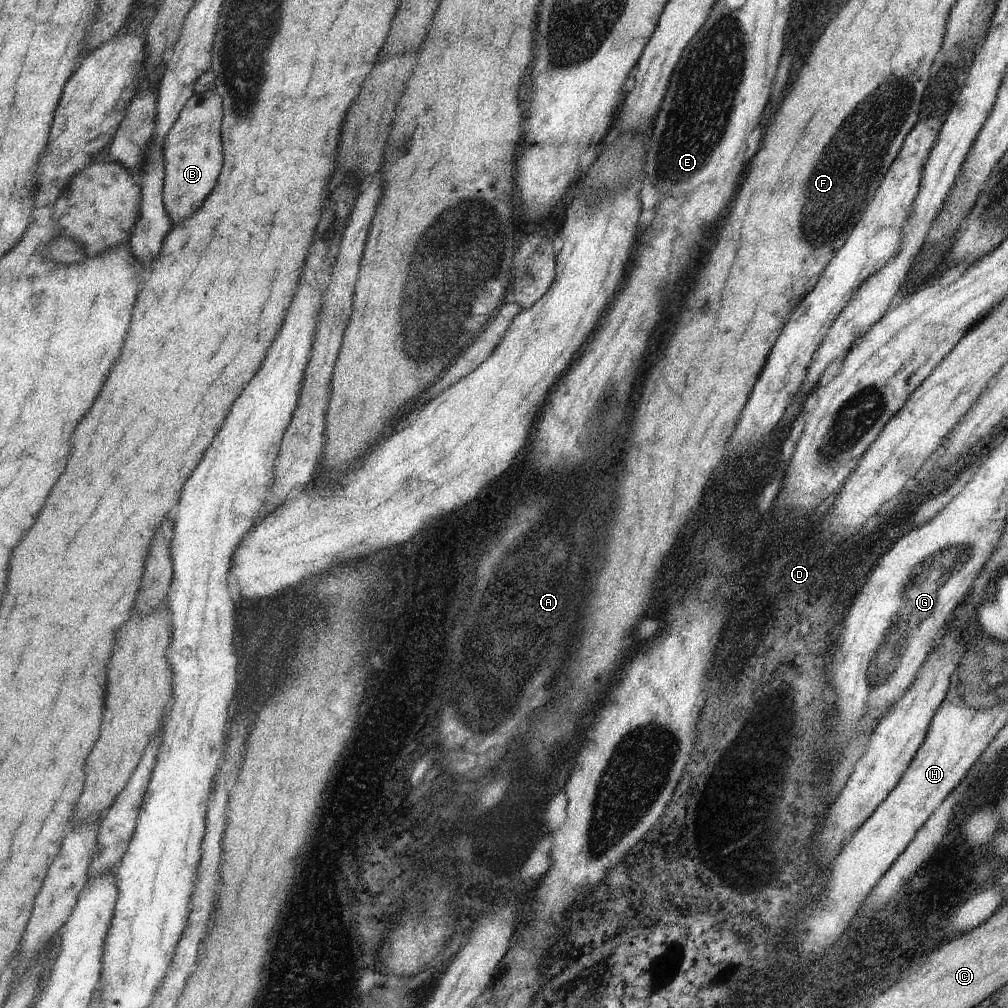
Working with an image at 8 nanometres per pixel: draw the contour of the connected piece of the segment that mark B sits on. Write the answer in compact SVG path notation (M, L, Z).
M215 88L207 92L194 94L189 102L181 111L180 119L177 120L172 131L169 132L165 140L164 157L165 157L165 186L164 186L164 203L165 210L169 213L169 218L174 225L183 224L185 220L191 218L196 212L204 206L207 196L215 190L217 178L223 168L223 142L222 140L222 123L224 116L224 102Z

